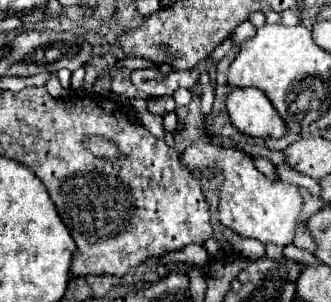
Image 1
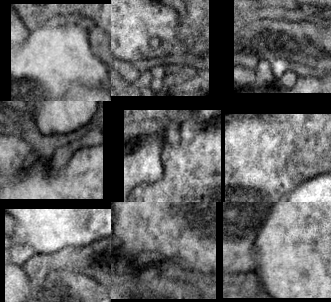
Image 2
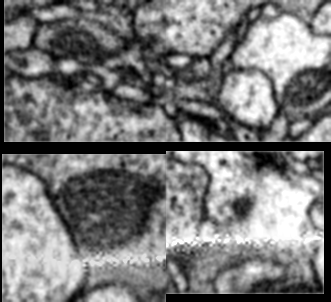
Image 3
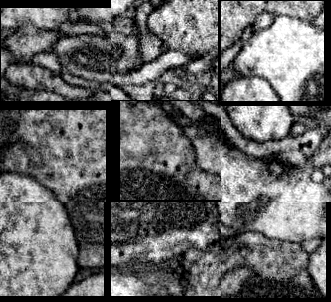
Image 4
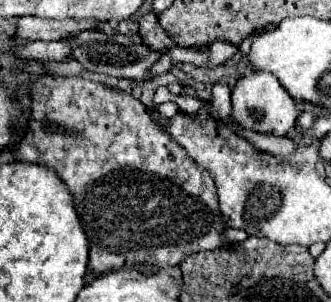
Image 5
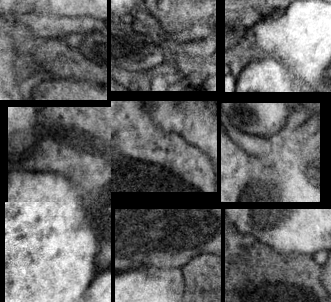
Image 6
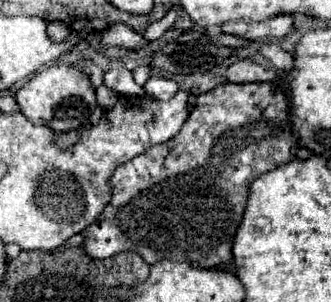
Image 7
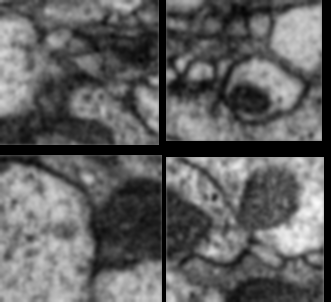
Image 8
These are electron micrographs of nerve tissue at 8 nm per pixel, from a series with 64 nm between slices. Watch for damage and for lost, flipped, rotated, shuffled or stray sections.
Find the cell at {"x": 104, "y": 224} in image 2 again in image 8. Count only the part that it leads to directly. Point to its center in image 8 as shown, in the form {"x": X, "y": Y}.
{"x": 280, "y": 188}

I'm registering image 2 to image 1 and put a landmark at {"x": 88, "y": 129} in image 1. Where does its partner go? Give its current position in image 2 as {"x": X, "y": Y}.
{"x": 246, "y": 142}

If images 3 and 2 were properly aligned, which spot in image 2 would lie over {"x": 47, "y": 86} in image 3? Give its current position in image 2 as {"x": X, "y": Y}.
{"x": 298, "y": 86}

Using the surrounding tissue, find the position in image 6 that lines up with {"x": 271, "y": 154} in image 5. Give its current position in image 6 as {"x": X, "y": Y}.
{"x": 258, "y": 157}

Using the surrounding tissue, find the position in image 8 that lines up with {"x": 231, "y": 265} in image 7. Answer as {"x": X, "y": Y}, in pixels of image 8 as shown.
{"x": 94, "y": 267}

